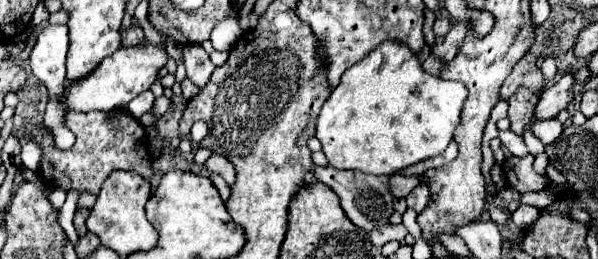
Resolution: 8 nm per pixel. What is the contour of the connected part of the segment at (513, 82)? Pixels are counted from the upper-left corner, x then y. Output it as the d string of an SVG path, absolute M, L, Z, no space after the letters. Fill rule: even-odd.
M525 53L523 59L515 65L513 73L505 79L505 83L503 83L503 87L501 87L501 99L503 99L503 101L507 101L507 99L515 93L517 83L523 85L523 87L527 87L529 91L533 91L533 93L537 93L537 95L545 89L545 85L549 85L549 83L543 79L541 69L535 65L535 55L533 55L533 53Z

